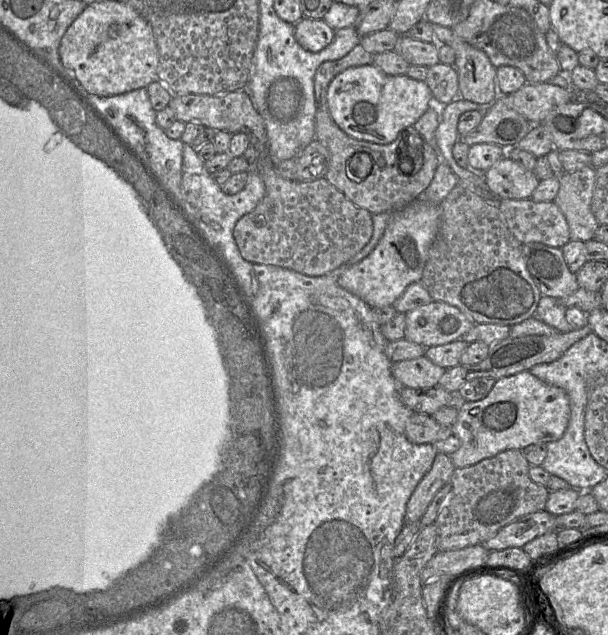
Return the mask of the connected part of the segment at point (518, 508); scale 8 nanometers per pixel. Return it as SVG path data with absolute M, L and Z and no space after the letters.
M505 450L475 465L456 468L450 478L452 491L434 523L439 551L482 544L515 519L545 510L550 492L529 477L529 468L521 450Z

